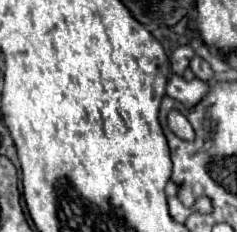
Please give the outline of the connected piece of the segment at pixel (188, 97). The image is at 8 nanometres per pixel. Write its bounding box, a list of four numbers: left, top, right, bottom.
[166,74,208,108]

